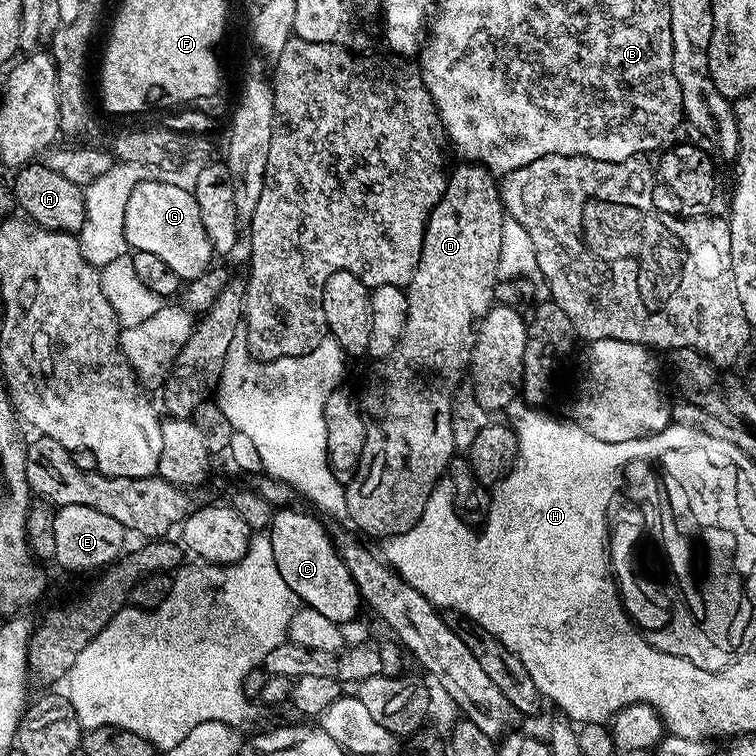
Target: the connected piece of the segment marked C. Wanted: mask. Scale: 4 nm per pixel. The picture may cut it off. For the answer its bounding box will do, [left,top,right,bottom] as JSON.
[266,506,362,626]

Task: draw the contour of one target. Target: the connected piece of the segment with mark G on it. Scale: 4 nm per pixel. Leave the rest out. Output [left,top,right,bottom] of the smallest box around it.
[125,178,214,282]

